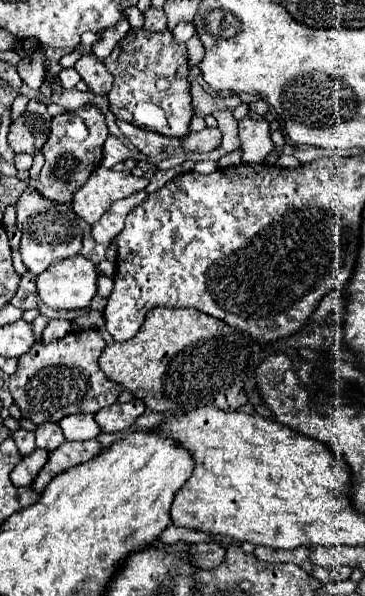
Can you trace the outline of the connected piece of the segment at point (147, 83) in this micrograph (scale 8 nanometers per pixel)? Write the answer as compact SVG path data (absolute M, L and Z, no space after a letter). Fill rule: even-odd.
M147 30L129 32L105 60L107 70L113 74L113 88L109 92L109 104L113 114L119 120L137 124L147 128L145 122L135 120L135 106L139 102L151 102L147 108L139 106L139 112L153 114L155 128L161 130L165 136L181 138L189 134L189 124L193 116L191 106L191 86L189 86L189 54L183 42L177 42L173 34L167 30L163 34L151 34ZM161 116L164 116L163 125Z

